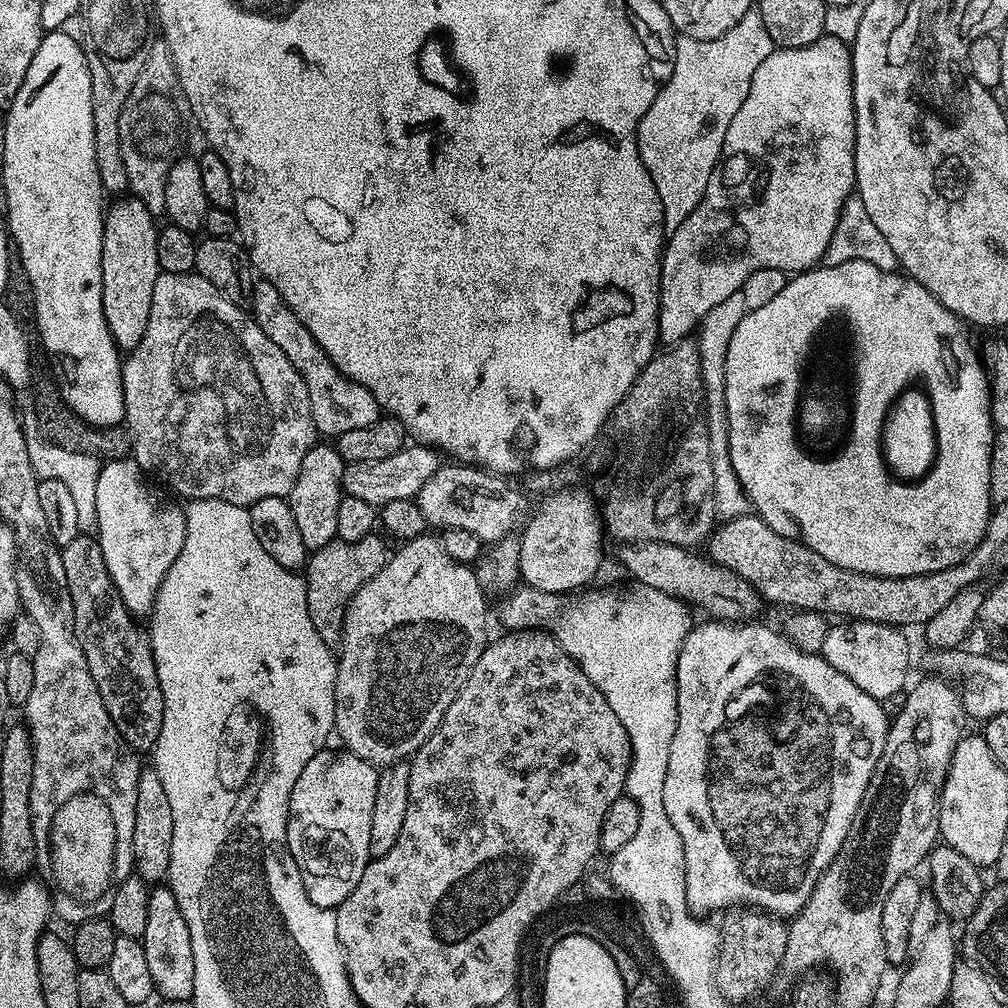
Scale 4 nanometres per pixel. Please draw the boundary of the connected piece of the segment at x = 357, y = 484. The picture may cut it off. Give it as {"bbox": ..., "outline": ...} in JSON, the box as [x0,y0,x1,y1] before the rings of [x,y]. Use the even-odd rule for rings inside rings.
{"bbox":[342,442,442,506],"outline":[[[412,442],[385,459],[345,463],[342,488],[347,495],[362,498],[362,502],[383,506],[386,502],[394,502],[398,498],[413,499],[420,493],[428,479],[441,467],[442,456],[437,449],[419,442]]]}

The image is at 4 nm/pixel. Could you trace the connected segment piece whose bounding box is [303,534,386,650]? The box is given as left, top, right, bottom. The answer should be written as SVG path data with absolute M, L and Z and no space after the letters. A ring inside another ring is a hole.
M373 534L366 538L358 538L358 542L342 542L332 540L326 546L315 549L306 561L306 571L303 573L306 586L306 606L310 610L310 622L314 622L314 630L318 630L318 638L326 642L333 650L339 649L344 640L344 615L348 604L382 570L386 559L384 544L379 535Z

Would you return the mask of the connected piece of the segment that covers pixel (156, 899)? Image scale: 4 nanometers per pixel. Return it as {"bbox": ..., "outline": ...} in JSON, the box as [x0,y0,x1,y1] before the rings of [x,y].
{"bbox":[142,886,194,1001],"outline":[[[156,886],[149,891],[142,943],[155,995],[164,1000],[191,1001],[194,990],[194,946],[190,946],[190,926],[186,926],[186,918],[182,918],[178,898],[174,898],[171,888],[167,886]]]}

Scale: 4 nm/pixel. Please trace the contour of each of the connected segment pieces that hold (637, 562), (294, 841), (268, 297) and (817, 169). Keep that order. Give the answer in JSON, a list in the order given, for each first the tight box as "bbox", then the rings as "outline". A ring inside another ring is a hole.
[{"bbox":[620,542,762,622],"outline":[[[638,542],[624,544],[621,547],[620,560],[624,568],[636,579],[637,585],[653,588],[667,596],[691,606],[709,612],[716,622],[752,622],[762,607],[760,595],[738,574],[721,564],[695,556],[695,551],[670,546],[666,542]]]},{"bbox":[288,750,380,910],"outline":[[[347,750],[339,751],[314,754],[302,766],[288,807],[288,849],[300,867],[306,894],[314,906],[333,910],[358,886],[358,878],[362,878],[368,865],[370,817],[380,777],[377,765]]]},{"bbox":[250,278,382,438],"outline":[[[260,278],[253,283],[250,315],[258,322],[266,338],[270,338],[270,342],[274,342],[274,346],[278,346],[278,350],[282,350],[282,354],[290,358],[302,382],[306,382],[306,394],[310,398],[310,414],[321,437],[337,438],[348,430],[361,429],[379,420],[382,409],[374,394],[366,390],[364,384],[354,382],[349,376],[342,374],[338,366],[334,366],[326,350],[322,350],[322,346],[314,342],[314,334],[310,334],[306,326],[302,326],[298,314],[294,314],[294,310],[286,306],[282,294],[278,294],[278,290],[269,280]]]},{"bbox":[658,34,856,345],"outline":[[[825,34],[810,46],[777,47],[771,52],[754,72],[750,94],[746,94],[746,102],[738,106],[738,114],[734,114],[734,122],[726,130],[724,155],[714,174],[710,174],[710,182],[706,182],[702,202],[682,226],[671,229],[664,245],[658,330],[665,345],[689,339],[706,314],[738,292],[754,270],[773,268],[785,274],[799,274],[823,261],[842,206],[856,186],[855,141],[849,45]]]}]

